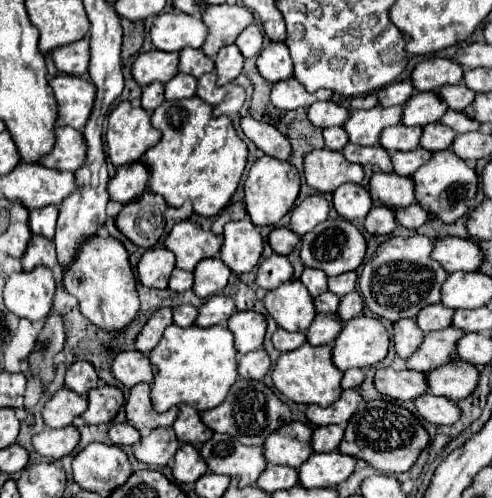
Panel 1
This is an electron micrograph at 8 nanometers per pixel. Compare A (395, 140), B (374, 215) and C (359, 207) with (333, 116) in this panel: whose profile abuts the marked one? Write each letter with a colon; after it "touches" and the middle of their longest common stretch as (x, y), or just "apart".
A: apart
B: apart
C: apart

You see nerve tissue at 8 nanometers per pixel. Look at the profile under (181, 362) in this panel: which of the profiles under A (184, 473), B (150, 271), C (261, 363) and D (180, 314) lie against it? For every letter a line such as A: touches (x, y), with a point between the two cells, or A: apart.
A: apart
B: apart
C: touches (237, 366)
D: touches (182, 326)

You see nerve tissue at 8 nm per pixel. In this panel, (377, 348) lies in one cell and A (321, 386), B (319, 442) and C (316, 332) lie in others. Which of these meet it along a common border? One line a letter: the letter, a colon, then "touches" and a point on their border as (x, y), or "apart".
A: touches (333, 362)
B: apart
C: touches (338, 333)

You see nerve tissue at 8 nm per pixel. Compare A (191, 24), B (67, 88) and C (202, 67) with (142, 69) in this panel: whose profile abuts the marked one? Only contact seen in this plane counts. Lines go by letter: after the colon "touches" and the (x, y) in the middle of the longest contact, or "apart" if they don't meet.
A: touches (165, 51)
B: apart
C: touches (178, 63)

